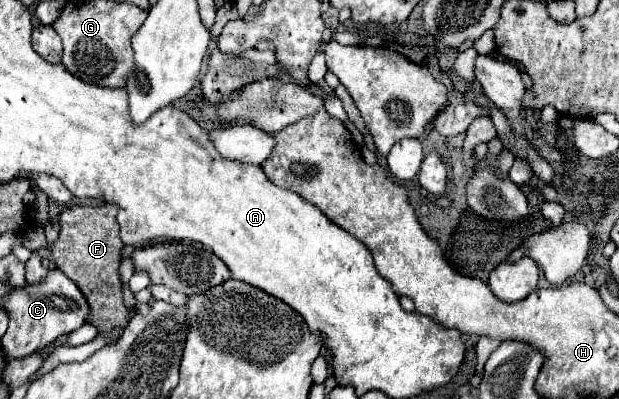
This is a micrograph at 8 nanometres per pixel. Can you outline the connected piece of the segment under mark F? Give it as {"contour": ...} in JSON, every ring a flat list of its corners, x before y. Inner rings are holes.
{"contour":[[103,204,103,206,69,206,61,212,59,224,61,232,55,242,47,242,42,226,34,225,24,234,23,245,35,251,46,248,51,252,57,268,67,274,79,290,85,294,91,312,87,322,95,324,101,332,111,332,115,328,123,328,127,322,129,308,123,304,121,296,121,282,119,282,119,262,121,262,121,248,123,242,119,238,119,224,115,220,117,206]]}

